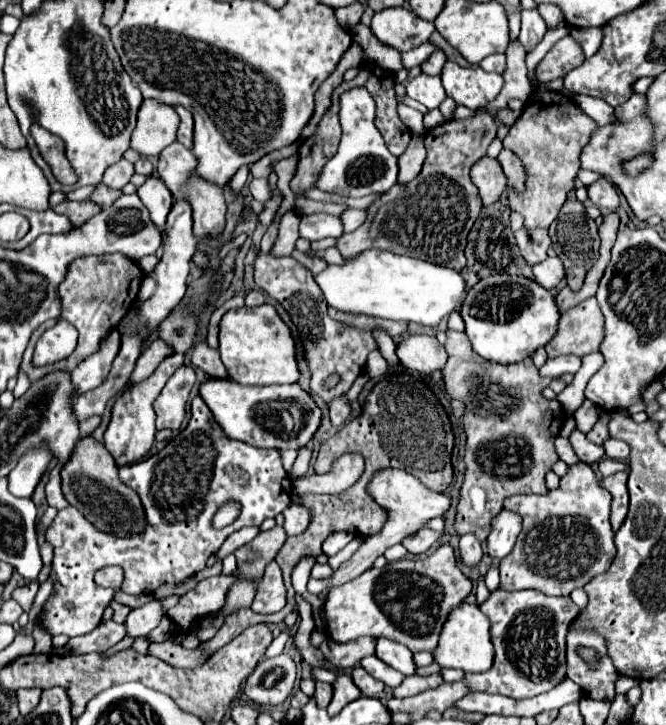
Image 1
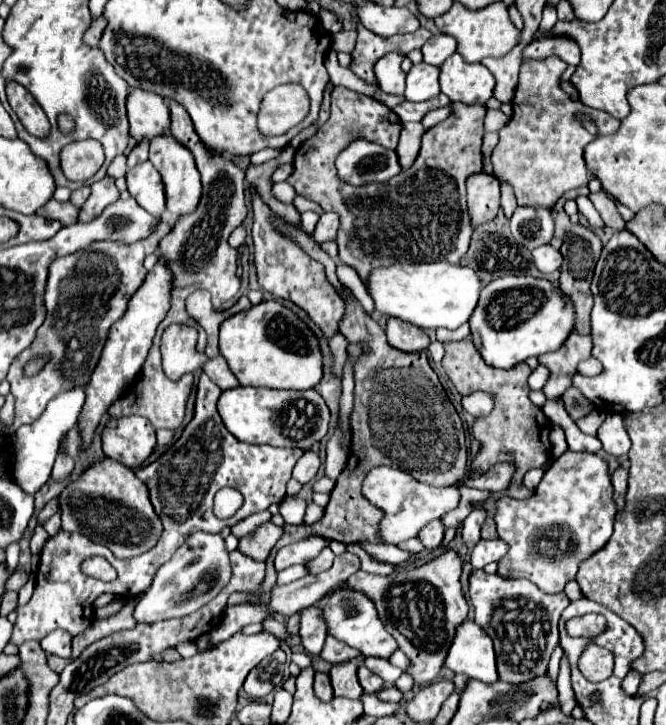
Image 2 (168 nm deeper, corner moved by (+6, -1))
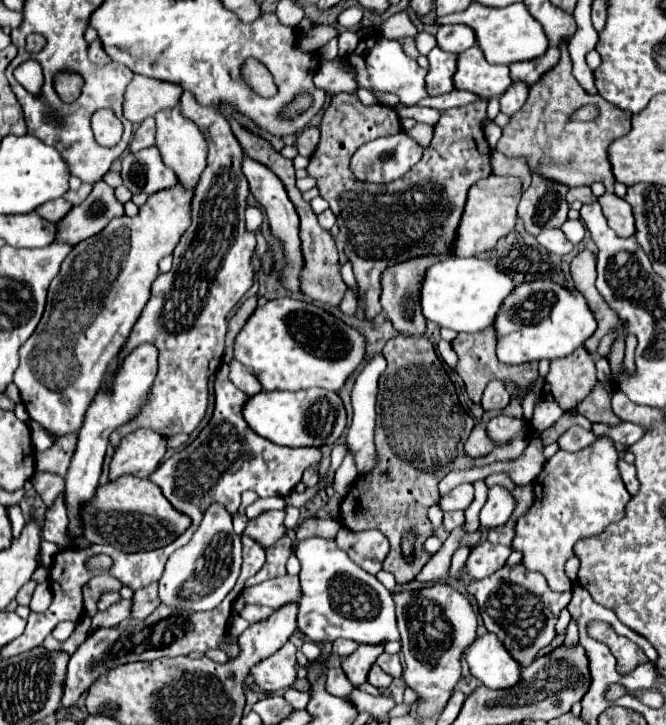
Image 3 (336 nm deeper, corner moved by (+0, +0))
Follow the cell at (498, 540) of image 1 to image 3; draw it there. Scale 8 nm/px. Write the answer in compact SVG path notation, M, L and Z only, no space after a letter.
M483 541L475 549L471 549L471 553L467 557L467 571L473 575L473 579L489 577L505 565L511 551L513 551L511 547L493 545L489 541Z

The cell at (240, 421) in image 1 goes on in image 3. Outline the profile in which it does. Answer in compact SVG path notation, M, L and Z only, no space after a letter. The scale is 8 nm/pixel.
M259 391L243 405L243 419L261 437L287 447L333 445L345 429L345 407L335 391Z

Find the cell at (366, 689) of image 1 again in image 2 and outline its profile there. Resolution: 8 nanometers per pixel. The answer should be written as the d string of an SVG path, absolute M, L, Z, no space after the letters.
M363 664L359 666L359 684L363 686L363 690L365 690L367 694L377 694L377 692L383 690L383 686L385 686L385 682L383 682L379 676L375 676L373 672L369 672Z

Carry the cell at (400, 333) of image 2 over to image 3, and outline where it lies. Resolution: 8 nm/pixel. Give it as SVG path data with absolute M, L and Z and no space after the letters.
M417 257L411 261L399 263L391 269L387 269L387 273L383 273L381 305L383 305L383 311L387 313L387 317L391 319L393 327L403 335L425 335L427 323L419 309L419 277L423 277L423 269L427 269L427 265L433 265L435 259L437 257L427 257L427 259Z

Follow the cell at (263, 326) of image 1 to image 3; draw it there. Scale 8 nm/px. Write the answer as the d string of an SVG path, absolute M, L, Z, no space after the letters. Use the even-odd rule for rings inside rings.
M291 297L273 299L255 309L235 337L235 359L249 367L265 391L321 387L339 391L363 359L365 337L331 313ZM307 311L307 319L305 319Z

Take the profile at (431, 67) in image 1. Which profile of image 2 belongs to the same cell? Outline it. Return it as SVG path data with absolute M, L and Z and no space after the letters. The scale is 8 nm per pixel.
M435 34L431 36L425 46L423 46L423 60L433 66L441 66L455 50L457 50L457 40L449 34Z

